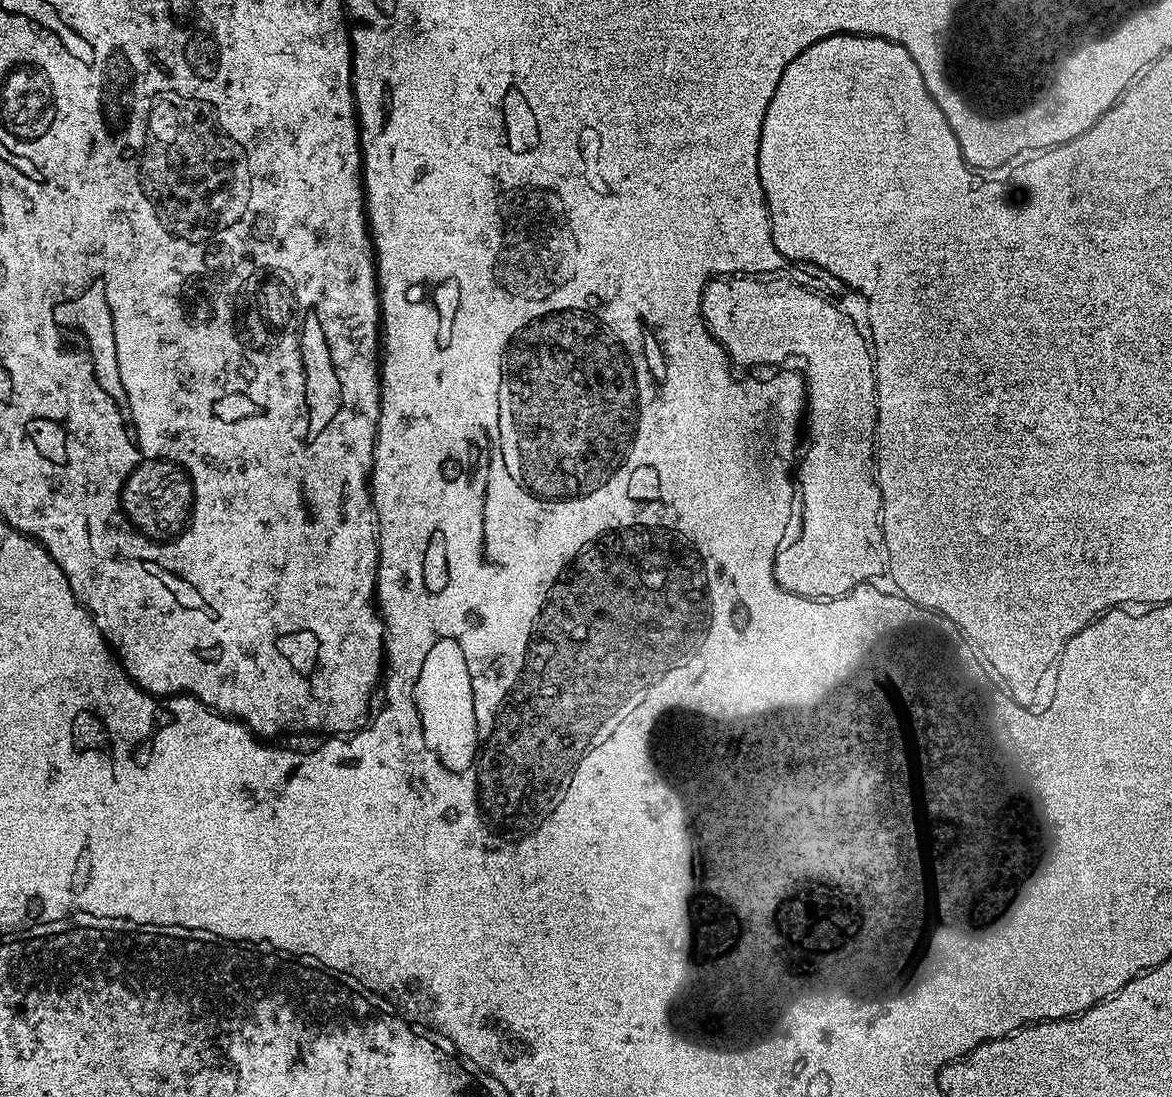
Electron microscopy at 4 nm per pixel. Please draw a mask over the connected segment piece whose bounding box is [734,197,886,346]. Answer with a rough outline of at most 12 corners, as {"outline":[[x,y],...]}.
{"outline":[[772,201],[764,217],[776,268],[734,268],[734,280],[790,284],[840,315],[862,342],[875,345],[886,312],[820,264],[776,243]]}

